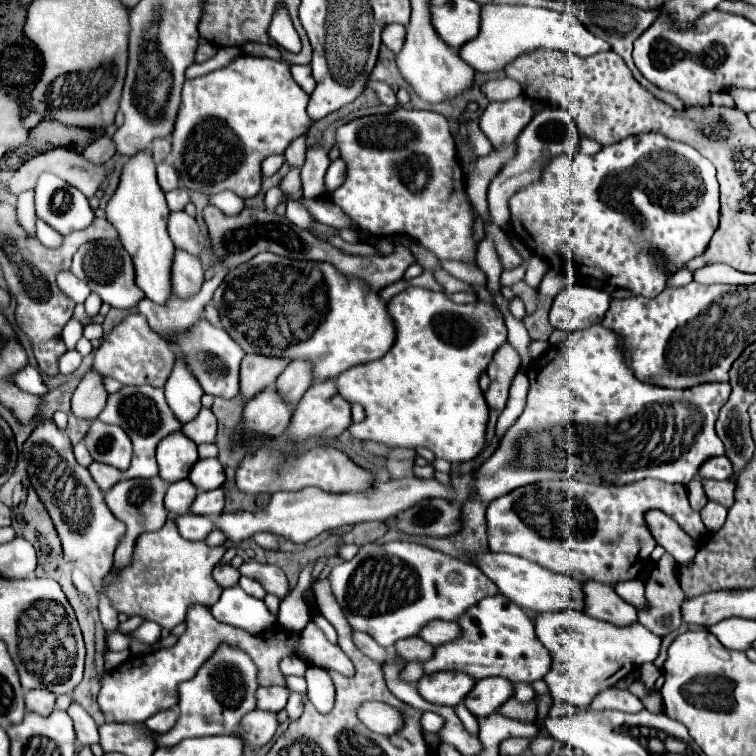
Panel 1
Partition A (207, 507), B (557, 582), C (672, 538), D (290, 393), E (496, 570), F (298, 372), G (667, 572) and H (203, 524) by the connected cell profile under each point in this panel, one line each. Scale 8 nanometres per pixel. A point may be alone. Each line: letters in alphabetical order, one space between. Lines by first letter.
A
B E
C
D F
G
H

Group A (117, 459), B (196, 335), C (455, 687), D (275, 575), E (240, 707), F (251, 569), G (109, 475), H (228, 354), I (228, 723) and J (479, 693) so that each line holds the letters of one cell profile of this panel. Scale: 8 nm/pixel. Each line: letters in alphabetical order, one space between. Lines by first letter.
A
B H
C
D F
E I
G
J

